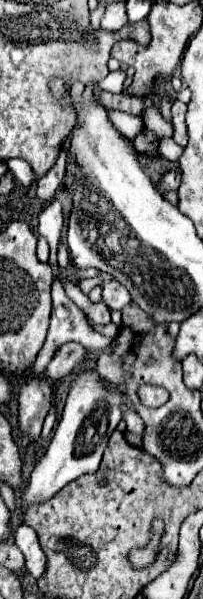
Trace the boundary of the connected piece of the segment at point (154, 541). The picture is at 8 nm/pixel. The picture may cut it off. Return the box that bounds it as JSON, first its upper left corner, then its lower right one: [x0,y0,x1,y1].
[128,521,164,569]

